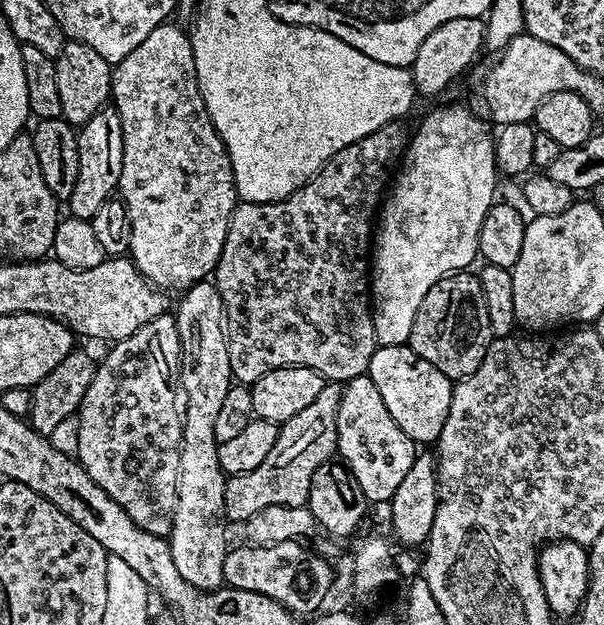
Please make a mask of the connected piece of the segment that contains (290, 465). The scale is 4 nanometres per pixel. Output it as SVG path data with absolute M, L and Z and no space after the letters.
M339 383L324 384L321 395L317 395L305 411L297 411L293 419L279 425L277 443L273 443L273 451L265 455L260 465L253 467L253 471L227 477L225 511L228 522L246 523L250 517L257 515L257 511L265 511L265 507L307 505L313 473L321 464L332 460L336 452L337 407L341 403L343 388Z

